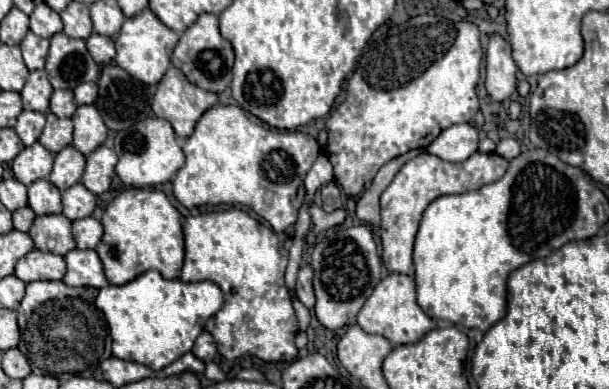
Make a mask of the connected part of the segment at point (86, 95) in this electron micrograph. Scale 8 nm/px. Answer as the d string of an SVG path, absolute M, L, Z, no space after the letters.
M83 82L75 88L77 104L93 104L97 98L97 82Z

